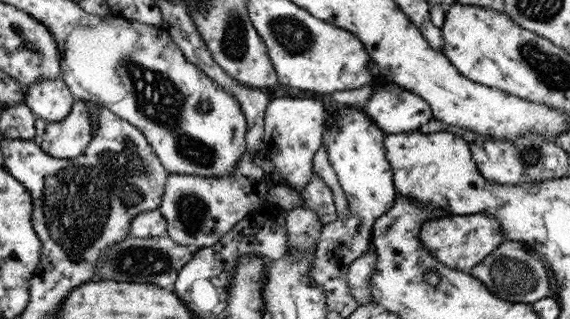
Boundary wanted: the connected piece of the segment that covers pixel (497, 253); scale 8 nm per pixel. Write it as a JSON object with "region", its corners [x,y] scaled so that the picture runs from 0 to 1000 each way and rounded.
{"region":[[[886,755],[870,781],[863,784],[835,834],[825,840],[825,868],[846,884],[849,903],[868,934],[877,934],[891,950],[940,947],[947,934],[972,928],[968,915],[968,859],[961,853],[961,828],[935,793],[926,793],[912,777],[909,759]]]}

